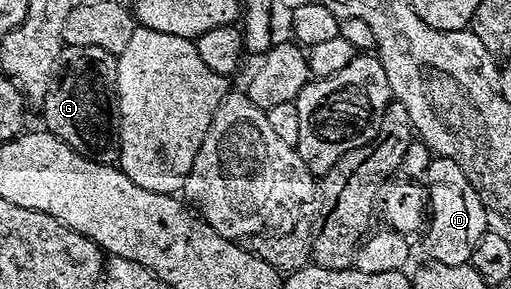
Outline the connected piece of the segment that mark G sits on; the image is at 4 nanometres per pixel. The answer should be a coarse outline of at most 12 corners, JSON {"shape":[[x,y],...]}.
{"shape":[[65,46],[43,126],[82,157],[120,158],[116,56]]}

